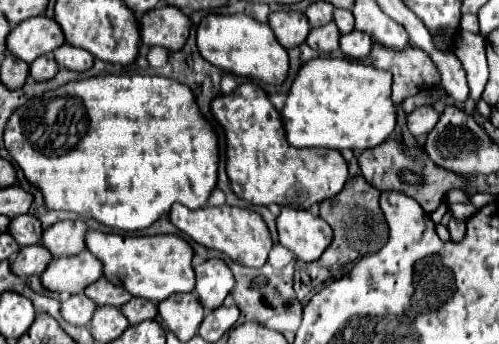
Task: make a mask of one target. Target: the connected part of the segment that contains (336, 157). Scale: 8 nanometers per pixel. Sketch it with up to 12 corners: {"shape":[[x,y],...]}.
{"shape":[[256,83],[212,101],[232,191],[310,209],[338,195],[336,149],[296,149]]}

